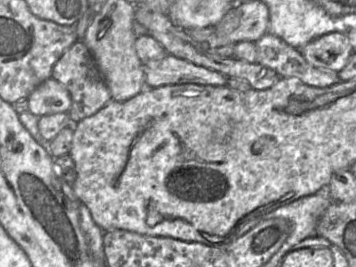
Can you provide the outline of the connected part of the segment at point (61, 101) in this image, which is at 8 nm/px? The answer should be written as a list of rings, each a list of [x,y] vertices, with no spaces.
[[[52,77],[38,85],[28,96],[28,111],[37,117],[67,113],[71,97],[67,89]]]

